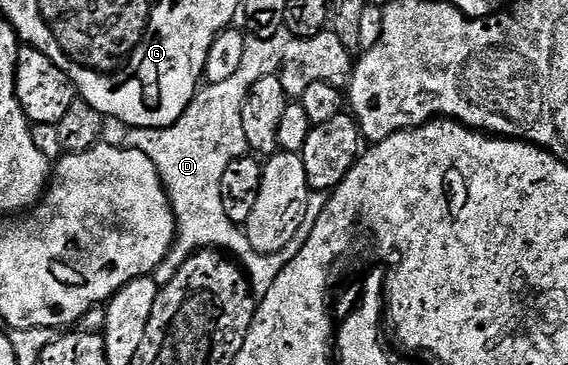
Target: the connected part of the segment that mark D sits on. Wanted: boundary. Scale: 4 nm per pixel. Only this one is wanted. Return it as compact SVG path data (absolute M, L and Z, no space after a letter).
M252 57L245 58L238 73L234 73L234 77L226 81L208 83L203 89L197 91L186 113L182 113L182 117L178 117L174 125L166 128L142 127L135 132L135 150L146 153L146 157L150 157L164 183L164 189L172 203L172 214L176 217L179 238L193 243L193 248L196 249L212 249L212 239L216 239L216 248L219 243L228 243L224 251L230 253L233 247L236 247L231 254L237 260L255 260L257 253L250 245L247 234L237 224L233 223L228 227L231 223L230 217L226 217L226 209L222 209L222 173L226 173L226 169L234 160L245 158L249 150L246 132L242 129L242 105L246 101L248 90L254 85L256 79L261 78L261 75L262 70L260 71L259 65L252 60Z

